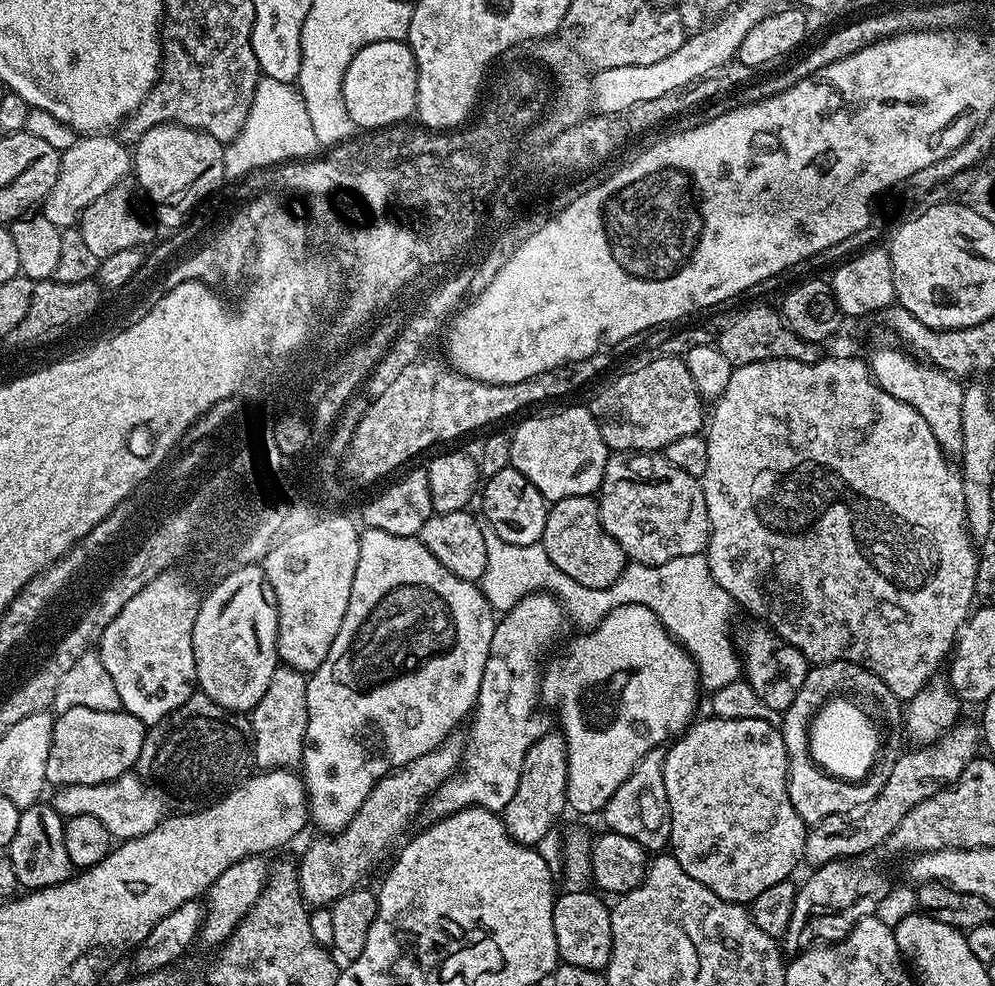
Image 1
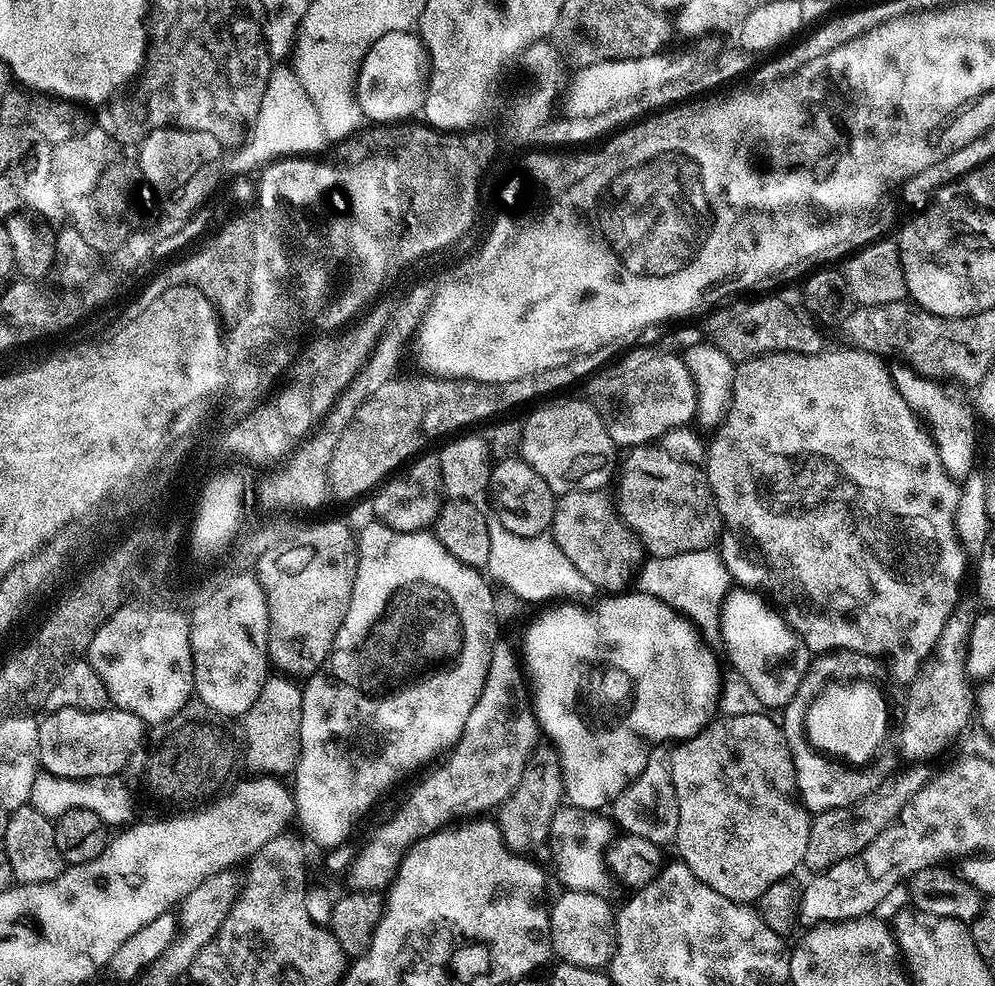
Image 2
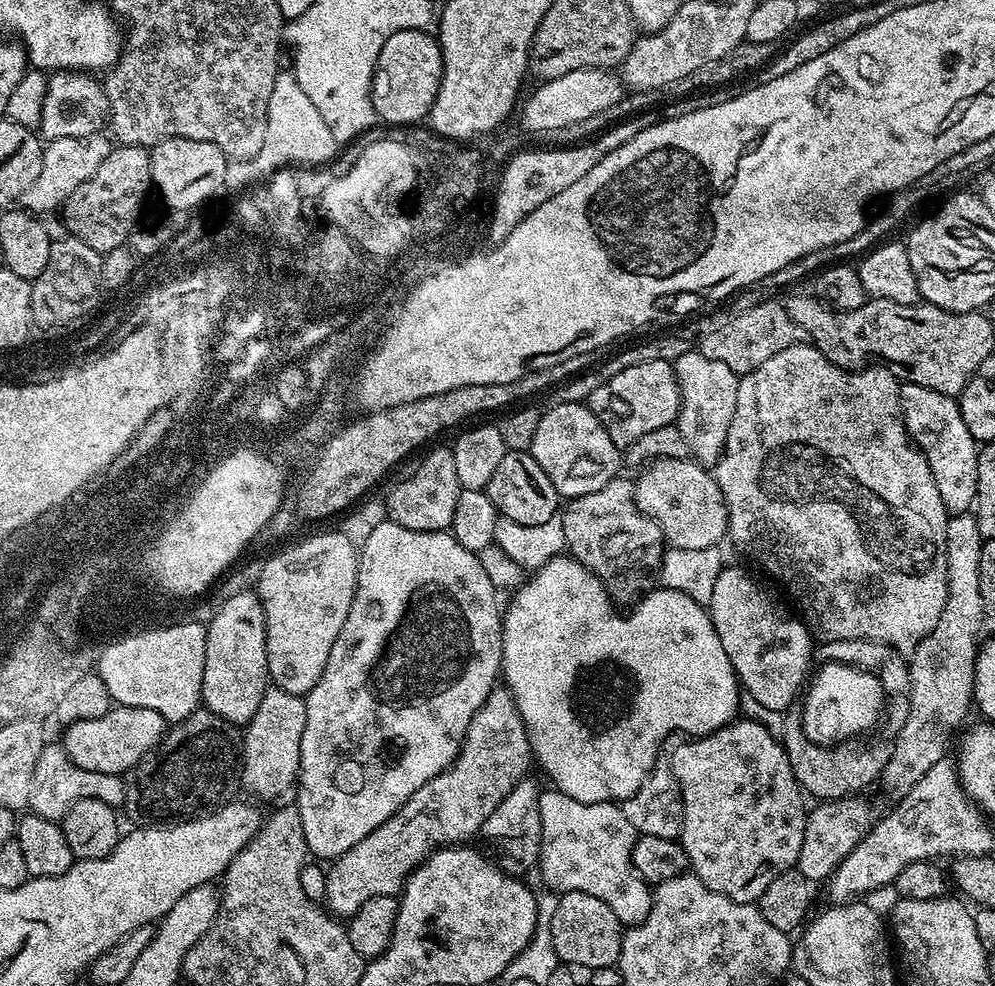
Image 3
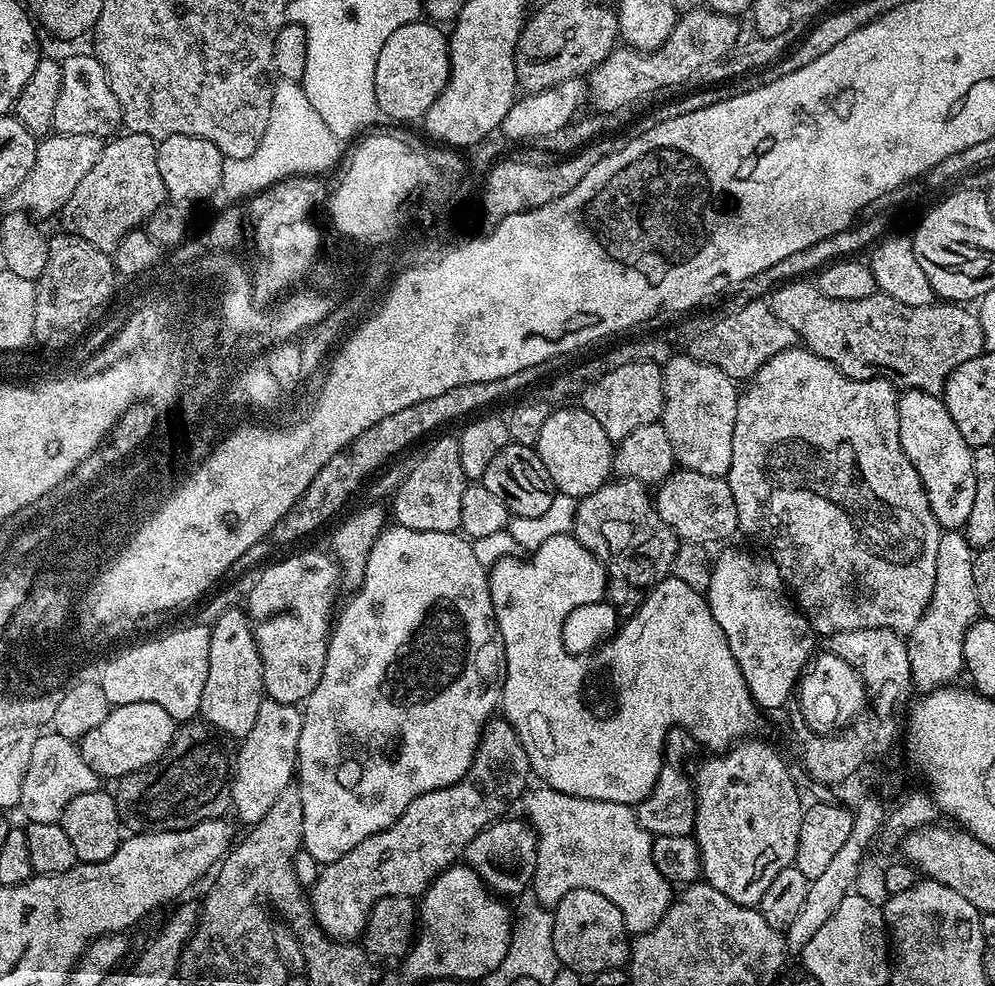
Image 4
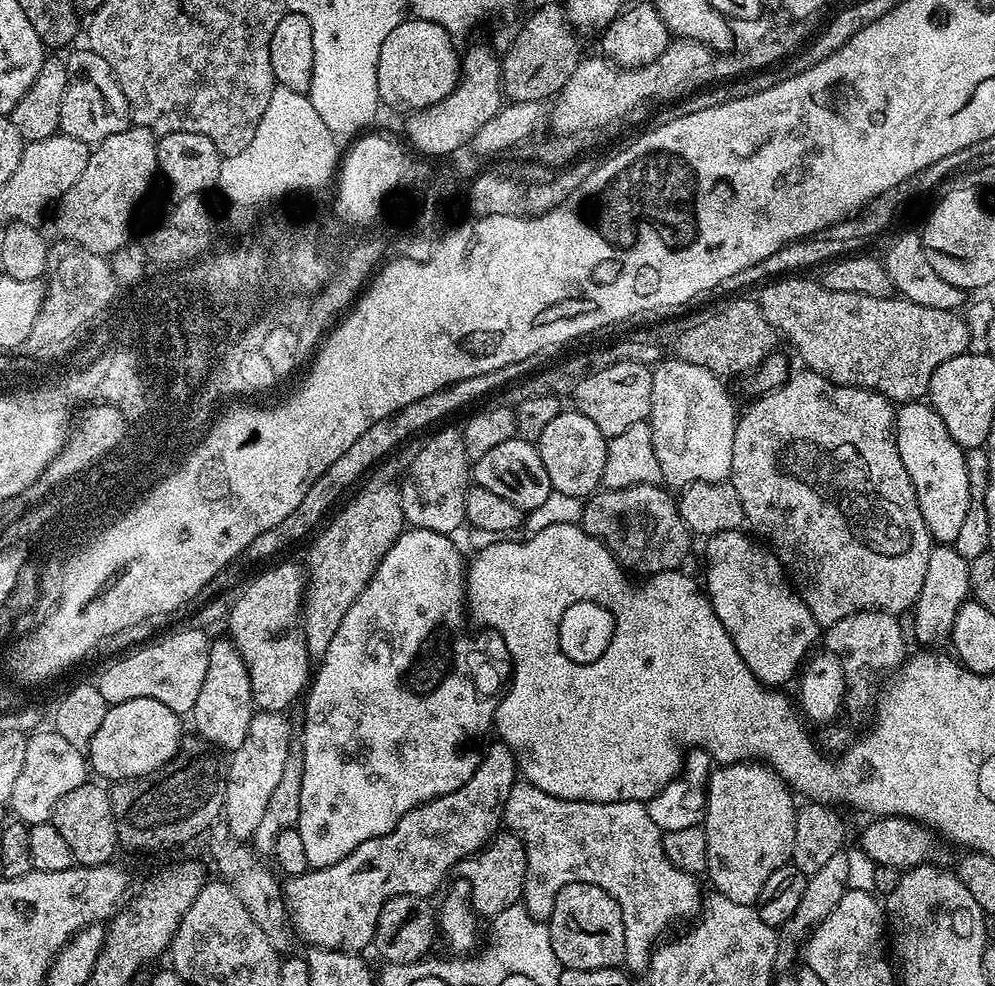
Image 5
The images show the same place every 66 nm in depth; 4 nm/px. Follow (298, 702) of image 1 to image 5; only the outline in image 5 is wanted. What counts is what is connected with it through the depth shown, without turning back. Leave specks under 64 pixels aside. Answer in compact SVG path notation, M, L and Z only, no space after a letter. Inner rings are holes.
M257 711L250 722L250 730L246 730L242 746L231 749L230 759L226 764L228 781L224 798L230 802L230 812L232 808L232 817L228 816L226 821L238 841L248 842L255 837L258 826L262 823L262 817L266 815L270 794L274 794L274 786L278 786L278 782L282 779L286 758L294 748L288 718L282 712Z

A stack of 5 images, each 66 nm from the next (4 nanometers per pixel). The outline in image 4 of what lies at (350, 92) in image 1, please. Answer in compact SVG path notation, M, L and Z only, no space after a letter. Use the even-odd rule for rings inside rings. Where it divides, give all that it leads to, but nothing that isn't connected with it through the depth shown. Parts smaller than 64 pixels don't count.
M419 19L413 24L398 26L398 30L386 38L374 74L376 101L385 117L419 121L442 94L450 71L450 40L436 28L439 27L435 23Z

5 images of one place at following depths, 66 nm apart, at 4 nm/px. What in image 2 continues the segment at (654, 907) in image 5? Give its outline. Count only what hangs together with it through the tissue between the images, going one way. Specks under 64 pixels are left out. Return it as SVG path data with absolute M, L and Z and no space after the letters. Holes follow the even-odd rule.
M561 806L556 809L554 818L550 822L550 834L548 839L550 841L550 849L552 848L552 864L556 867L556 876L555 879L559 883L563 884L565 889L574 891L574 892L593 892L599 896L607 897L609 895L608 891L612 888L612 882L614 883L613 873L610 871L609 861L606 859L606 853L609 851L610 845L613 843L614 835L612 836L612 828L614 832L614 824L607 815L601 814L600 812L583 812L581 808L574 808L571 806Z

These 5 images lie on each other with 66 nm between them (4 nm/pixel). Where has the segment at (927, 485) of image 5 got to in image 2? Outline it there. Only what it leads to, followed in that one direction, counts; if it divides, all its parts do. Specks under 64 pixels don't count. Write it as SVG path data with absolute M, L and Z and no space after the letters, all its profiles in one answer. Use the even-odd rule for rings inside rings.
M896 366L891 369L892 381L906 398L906 406L916 416L920 417L928 435L932 437L936 453L948 476L956 482L963 481L974 471L972 464L976 460L976 424L977 417L974 415L973 405L963 396L959 387L948 382L931 380L928 376L919 376L913 368L907 366Z

